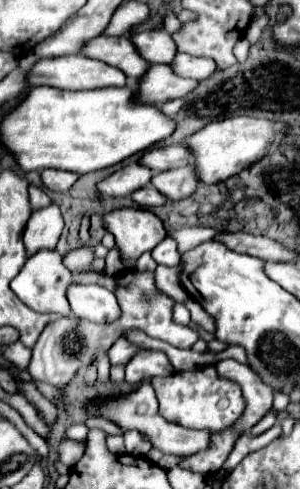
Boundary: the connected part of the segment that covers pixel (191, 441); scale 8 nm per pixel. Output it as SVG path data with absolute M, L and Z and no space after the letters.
M145 381L135 393L131 393L129 397L117 397L117 401L107 401L103 405L97 405L95 409L91 409L93 415L101 415L105 419L115 421L117 425L121 425L125 431L129 429L137 429L141 431L151 443L153 447L157 447L163 453L173 453L173 455L193 455L199 451L205 451L211 445L211 437L213 433L209 429L203 431L195 431L195 429L187 429L187 427L179 427L175 423L169 423L167 419L163 419L157 413L157 399L155 399L155 391L153 387Z

